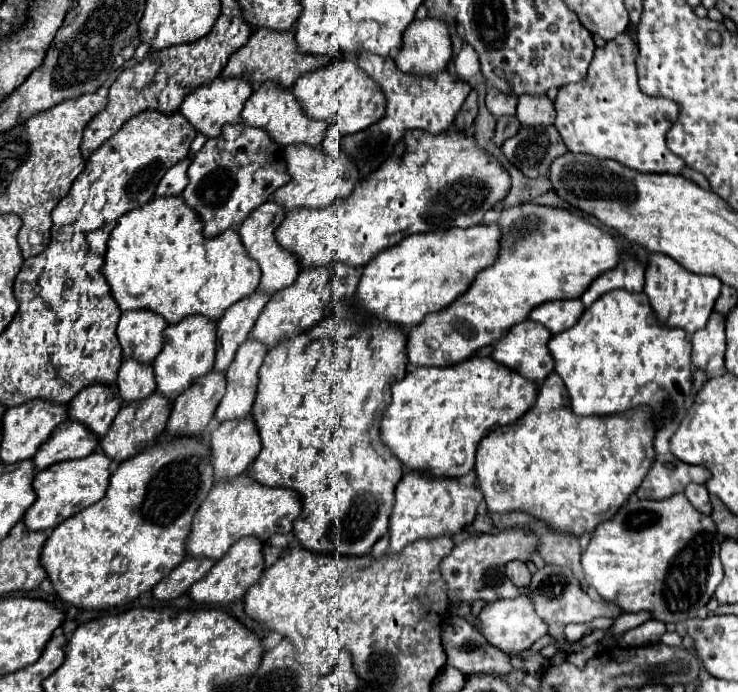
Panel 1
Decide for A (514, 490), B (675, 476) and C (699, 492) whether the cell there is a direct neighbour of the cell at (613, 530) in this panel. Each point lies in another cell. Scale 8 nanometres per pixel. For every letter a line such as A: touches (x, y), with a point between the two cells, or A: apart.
A: touches (610, 518)
B: touches (661, 499)
C: touches (694, 506)

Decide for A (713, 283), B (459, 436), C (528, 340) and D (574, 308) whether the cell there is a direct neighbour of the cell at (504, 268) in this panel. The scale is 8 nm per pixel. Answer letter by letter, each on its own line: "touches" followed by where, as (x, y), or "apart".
A: touches (644, 271)
B: touches (442, 366)
C: touches (508, 330)
D: touches (557, 300)

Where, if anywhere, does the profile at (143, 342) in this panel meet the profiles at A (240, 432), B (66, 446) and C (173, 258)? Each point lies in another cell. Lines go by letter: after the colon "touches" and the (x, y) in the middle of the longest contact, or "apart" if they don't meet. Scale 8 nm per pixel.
A: apart
B: apart
C: touches (148, 310)

